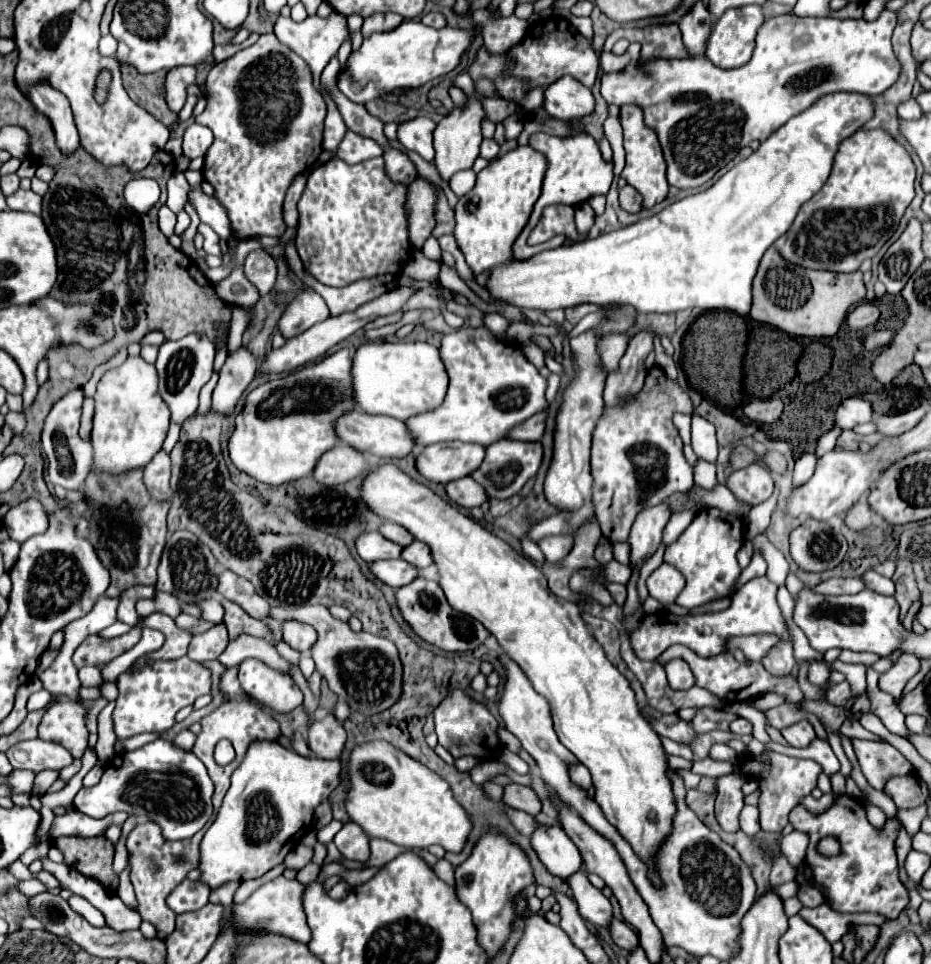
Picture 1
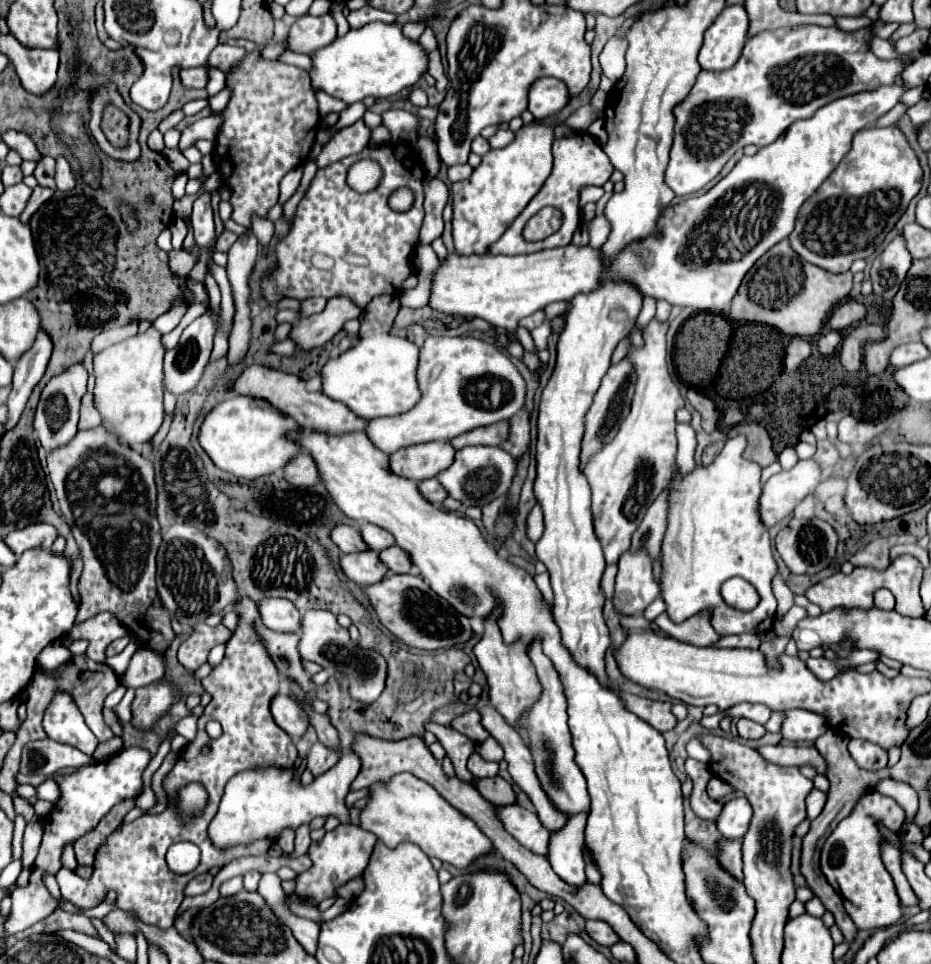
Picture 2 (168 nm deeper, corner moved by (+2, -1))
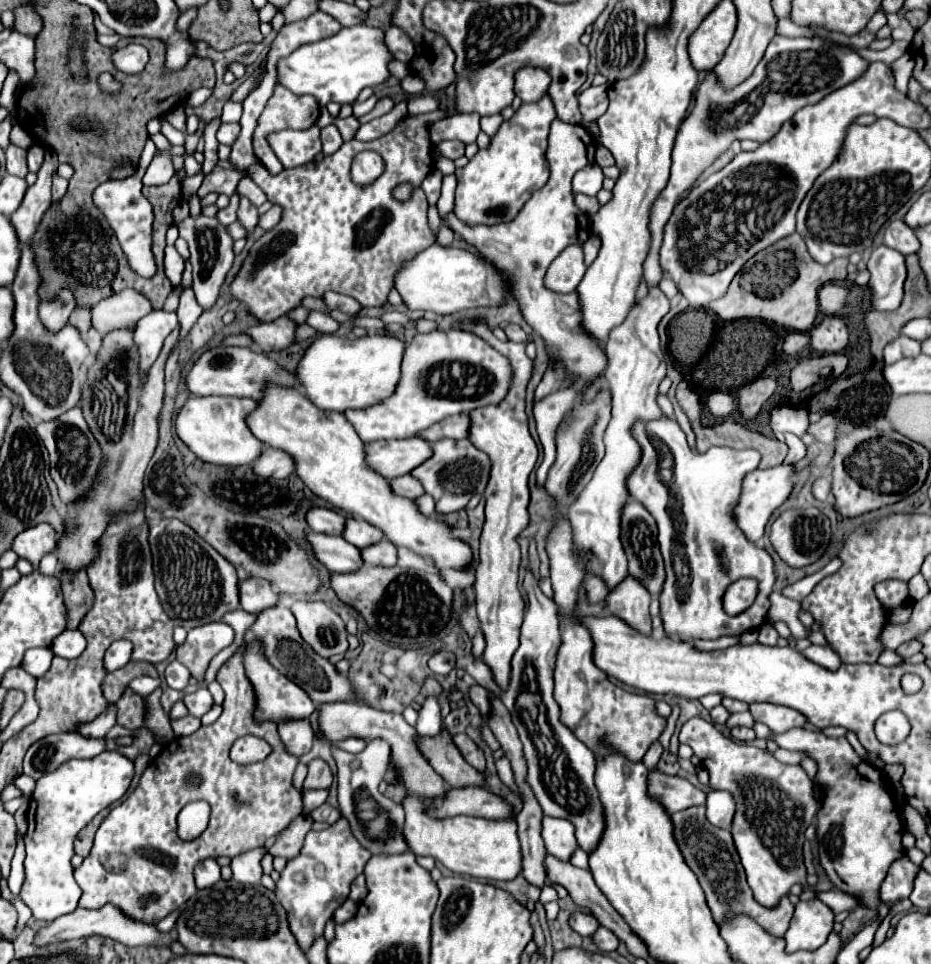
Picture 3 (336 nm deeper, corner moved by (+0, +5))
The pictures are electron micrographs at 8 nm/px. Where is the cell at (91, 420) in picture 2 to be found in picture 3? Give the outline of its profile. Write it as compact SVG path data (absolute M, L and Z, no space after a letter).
M77 305L69 317L69 323L73 327L77 327L81 331L81 335L85 337L87 329L91 327L91 315L89 315L89 307L87 305Z

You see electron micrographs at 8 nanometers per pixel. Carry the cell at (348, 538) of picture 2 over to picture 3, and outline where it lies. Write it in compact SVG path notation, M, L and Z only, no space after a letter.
M311 507L307 511L307 523L315 533L329 533L329 535L343 535L345 517L337 511L325 507Z

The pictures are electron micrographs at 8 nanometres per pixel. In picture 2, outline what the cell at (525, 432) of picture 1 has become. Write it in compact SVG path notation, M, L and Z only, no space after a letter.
M499 421L495 425L487 425L487 429L463 433L463 437L455 437L451 445L455 445L455 449L463 449L469 445L503 445L511 433L509 429L511 429L509 421Z

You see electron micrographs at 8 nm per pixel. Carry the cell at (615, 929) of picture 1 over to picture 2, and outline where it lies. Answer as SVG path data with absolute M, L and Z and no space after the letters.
M589 919L587 925L585 925L585 929L587 929L587 933L589 933L599 945L611 947L611 945L615 945L615 943L619 941L619 935L615 935L615 931L611 929L611 925L605 923L605 921L601 921L601 919Z

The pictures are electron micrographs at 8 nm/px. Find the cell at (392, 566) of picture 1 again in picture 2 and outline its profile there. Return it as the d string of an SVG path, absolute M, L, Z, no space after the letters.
M363 551L363 553L351 553L341 557L341 569L345 575L359 583L361 587L375 585L383 581L383 577L389 573L387 565L379 559L377 551Z

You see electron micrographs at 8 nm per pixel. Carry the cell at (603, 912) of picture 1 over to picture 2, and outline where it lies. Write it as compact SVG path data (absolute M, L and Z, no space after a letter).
M577 813L565 825L563 831L551 835L551 867L553 871L569 885L583 887L587 883L585 877L585 861L583 861L583 833L587 825L587 815Z

